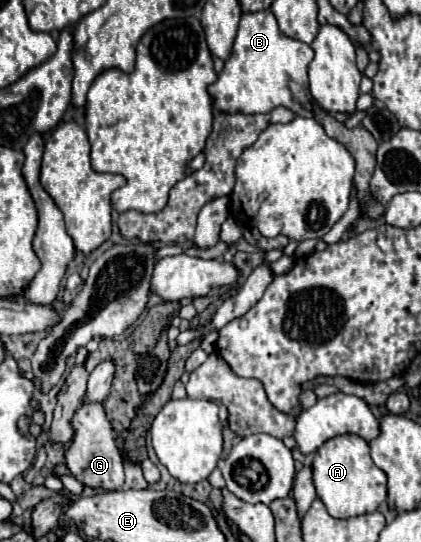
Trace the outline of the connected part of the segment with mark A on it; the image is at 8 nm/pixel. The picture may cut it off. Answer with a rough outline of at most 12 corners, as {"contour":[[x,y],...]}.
{"contour":[[335,436],[317,450],[313,482],[333,518],[371,514],[387,474],[367,440]]}

